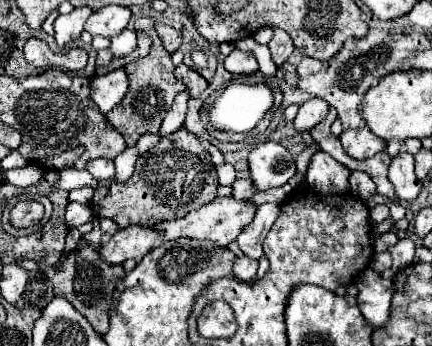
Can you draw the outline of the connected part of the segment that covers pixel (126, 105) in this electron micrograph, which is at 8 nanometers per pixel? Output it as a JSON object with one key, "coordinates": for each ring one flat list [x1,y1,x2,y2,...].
{"coordinates":[[141,17,135,21,133,27,135,27,135,31,147,33,151,37,153,45,151,45,149,55,145,55,143,59,135,59,133,63,123,67,127,71,127,77,129,77,129,93,125,93,121,103,107,115,107,121,123,135,127,147,135,147,137,139,145,133,157,133,159,125,163,121,163,115,171,107,175,95,185,91,185,85,181,81,177,81,173,75,175,67,171,63,171,53,167,53,163,49,161,39,157,37,157,33,153,29,153,19]]}

